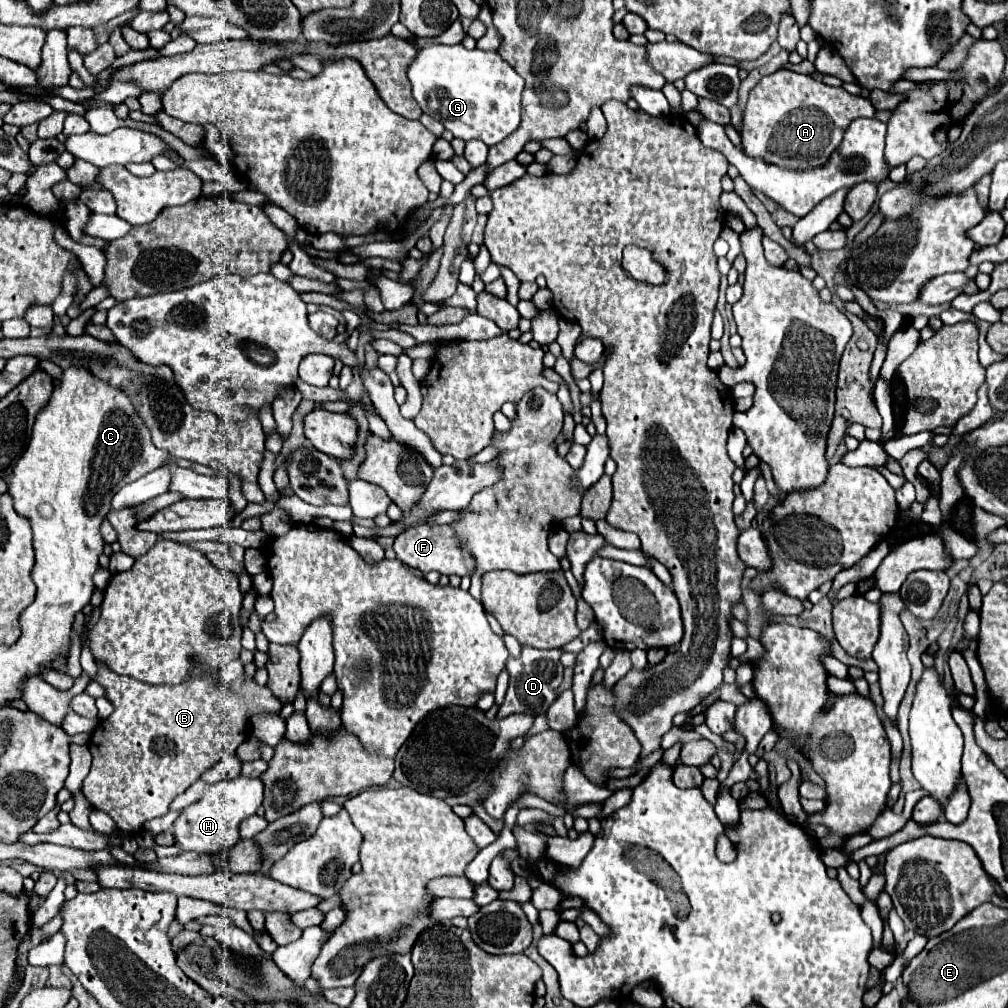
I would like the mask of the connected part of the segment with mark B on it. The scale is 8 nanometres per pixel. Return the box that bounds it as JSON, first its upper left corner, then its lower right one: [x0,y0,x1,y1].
[81,665,281,835]

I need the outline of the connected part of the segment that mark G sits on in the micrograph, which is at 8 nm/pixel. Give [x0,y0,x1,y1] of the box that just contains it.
[407,43,525,145]

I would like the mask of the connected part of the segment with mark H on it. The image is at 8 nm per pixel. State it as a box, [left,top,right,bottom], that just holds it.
[173,775,263,855]

